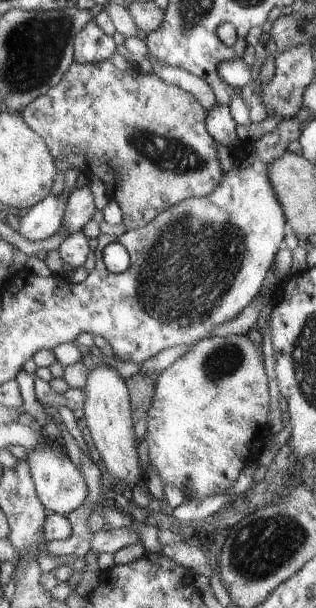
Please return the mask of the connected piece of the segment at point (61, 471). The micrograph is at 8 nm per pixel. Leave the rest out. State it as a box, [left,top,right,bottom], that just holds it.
[17,368,90,515]

